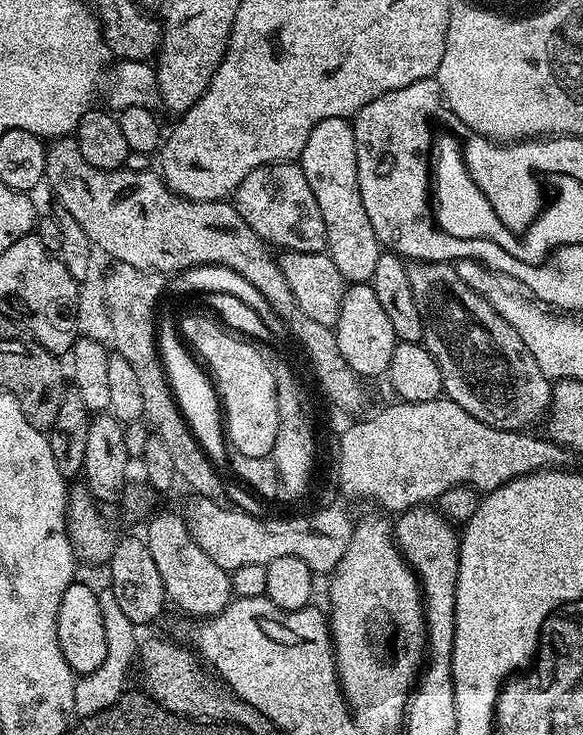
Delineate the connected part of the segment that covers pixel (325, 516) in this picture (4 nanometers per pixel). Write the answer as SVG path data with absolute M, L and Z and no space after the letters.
M197 499L197 504L192 504L186 511L188 529L210 554L218 566L222 566L230 574L239 570L242 566L254 566L255 564L268 565L274 562L274 558L302 558L306 566L310 566L313 574L320 572L335 573L338 562L342 562L342 554L346 554L346 546L350 544L354 520L348 517L348 512L340 504L334 505L331 511L320 513L311 520L292 520L291 523L271 523L267 518L260 520L251 516L248 512L236 512L235 507L222 509L214 502L206 499Z

